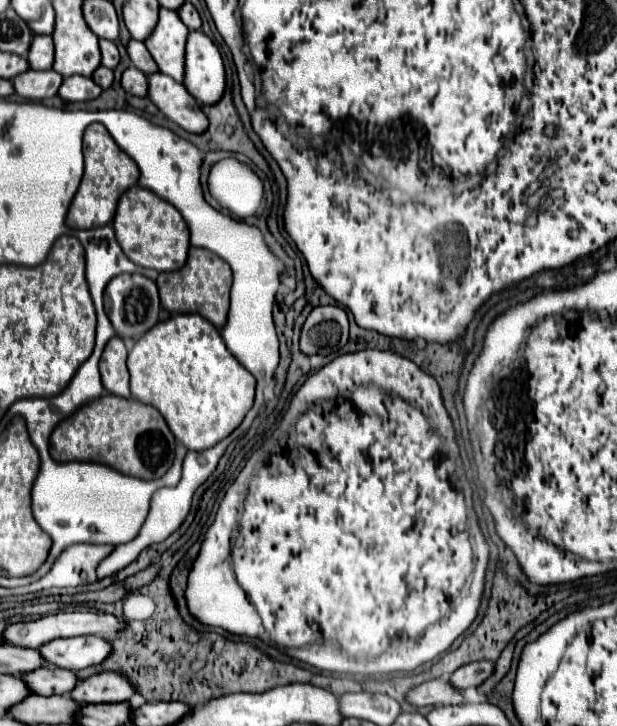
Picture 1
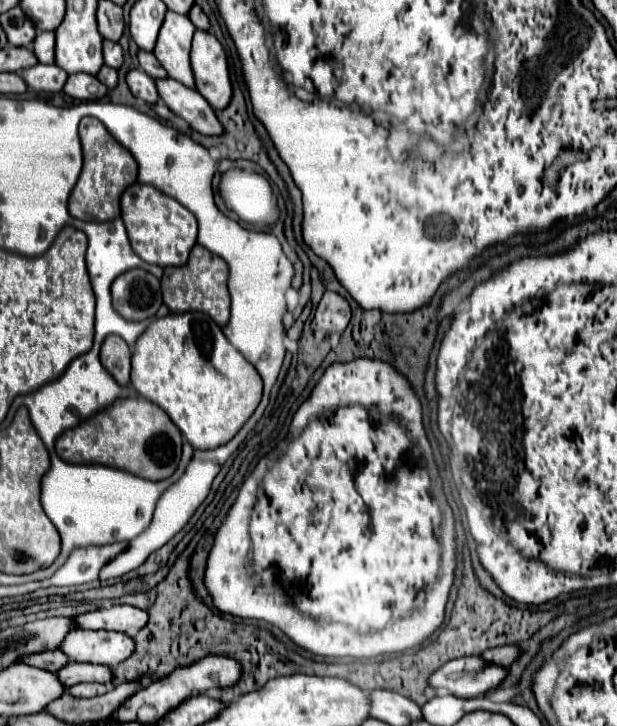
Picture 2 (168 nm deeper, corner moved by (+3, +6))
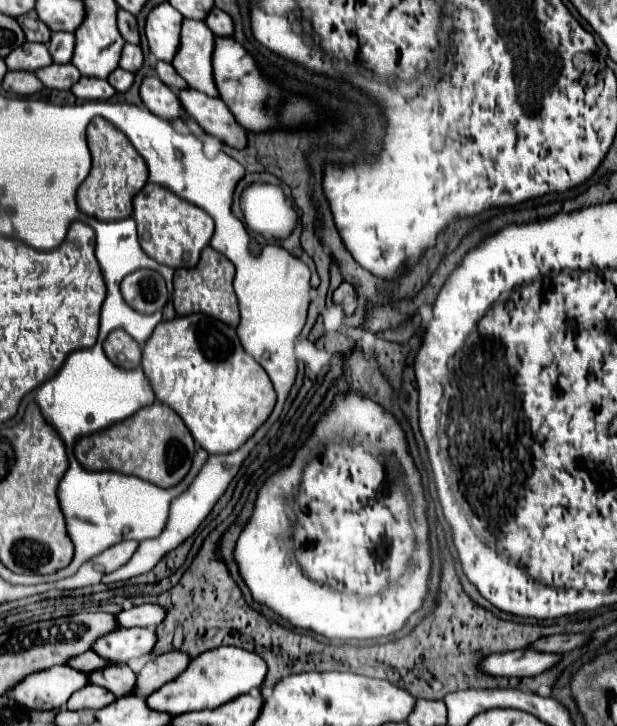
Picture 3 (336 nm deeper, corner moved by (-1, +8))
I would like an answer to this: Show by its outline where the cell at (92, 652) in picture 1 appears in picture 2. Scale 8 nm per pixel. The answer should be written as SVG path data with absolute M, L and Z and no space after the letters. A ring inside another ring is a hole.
M71 630L59 646L59 650L69 654L69 660L73 662L105 666L117 666L133 654L133 648L133 638L123 632L107 630Z

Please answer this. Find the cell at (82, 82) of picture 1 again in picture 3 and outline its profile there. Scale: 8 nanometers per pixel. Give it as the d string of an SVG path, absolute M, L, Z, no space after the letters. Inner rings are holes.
M81 78L71 92L83 100L109 100L115 94L115 88L101 78Z

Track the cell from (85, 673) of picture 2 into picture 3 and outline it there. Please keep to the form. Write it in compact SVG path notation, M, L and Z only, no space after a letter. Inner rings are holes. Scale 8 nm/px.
M111 664L103 670L89 674L91 684L103 686L113 692L117 698L125 698L135 690L135 672L125 664Z

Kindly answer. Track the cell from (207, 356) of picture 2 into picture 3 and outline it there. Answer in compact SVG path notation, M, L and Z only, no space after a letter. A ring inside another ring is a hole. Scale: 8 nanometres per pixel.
M205 314L161 322L143 348L143 370L157 400L183 418L195 442L209 454L239 450L277 402L267 372L245 352L235 328Z

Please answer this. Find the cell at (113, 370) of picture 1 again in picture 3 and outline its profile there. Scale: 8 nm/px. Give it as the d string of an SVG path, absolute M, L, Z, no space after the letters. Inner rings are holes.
M113 330L107 336L103 350L115 366L137 368L141 364L141 346L123 330Z

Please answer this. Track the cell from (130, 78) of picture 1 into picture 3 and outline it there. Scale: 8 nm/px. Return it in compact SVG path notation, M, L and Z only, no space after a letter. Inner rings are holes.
M147 76L141 84L143 104L163 120L181 120L185 118L185 108L181 108L181 100L177 100L175 92L165 86L157 76Z

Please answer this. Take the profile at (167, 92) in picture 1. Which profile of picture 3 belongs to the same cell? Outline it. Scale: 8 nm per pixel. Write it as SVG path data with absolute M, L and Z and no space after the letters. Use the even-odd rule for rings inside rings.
M181 90L179 100L185 112L199 122L199 126L209 134L219 138L223 144L231 148L245 148L247 146L247 132L237 120L231 116L227 104L221 98L211 98L197 90Z

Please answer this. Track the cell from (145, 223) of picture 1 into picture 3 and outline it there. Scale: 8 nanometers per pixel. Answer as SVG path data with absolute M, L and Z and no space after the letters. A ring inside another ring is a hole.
M145 184L133 200L133 218L139 230L139 244L147 256L171 268L193 268L201 250L213 236L213 218L195 204L179 198L159 184Z

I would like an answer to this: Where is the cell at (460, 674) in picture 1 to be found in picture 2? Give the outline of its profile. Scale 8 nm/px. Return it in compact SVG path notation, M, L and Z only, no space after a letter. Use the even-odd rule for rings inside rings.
M499 646L499 648L491 648L491 650L485 650L481 654L481 658L489 664L497 664L497 666L503 666L503 668L509 668L513 660L517 660L519 656L519 650L517 646Z

